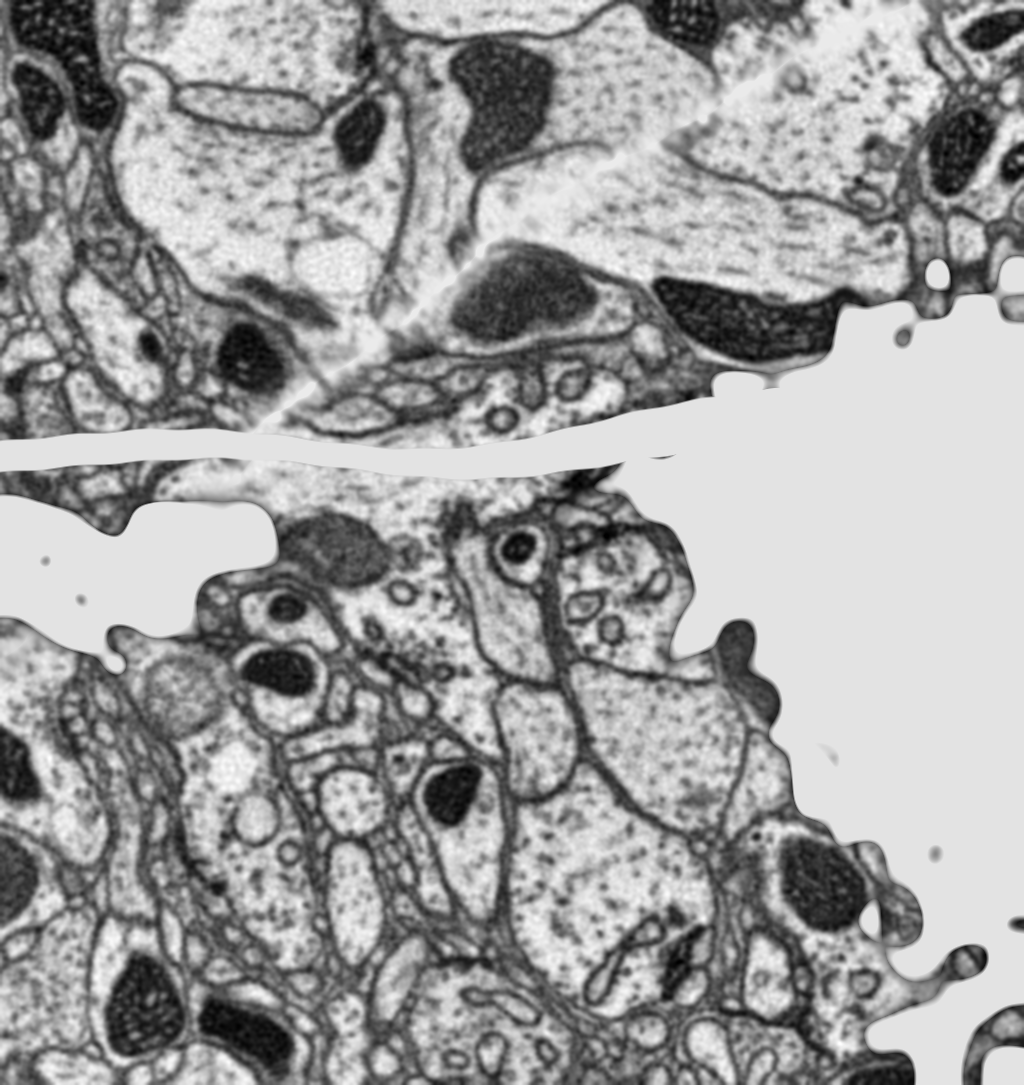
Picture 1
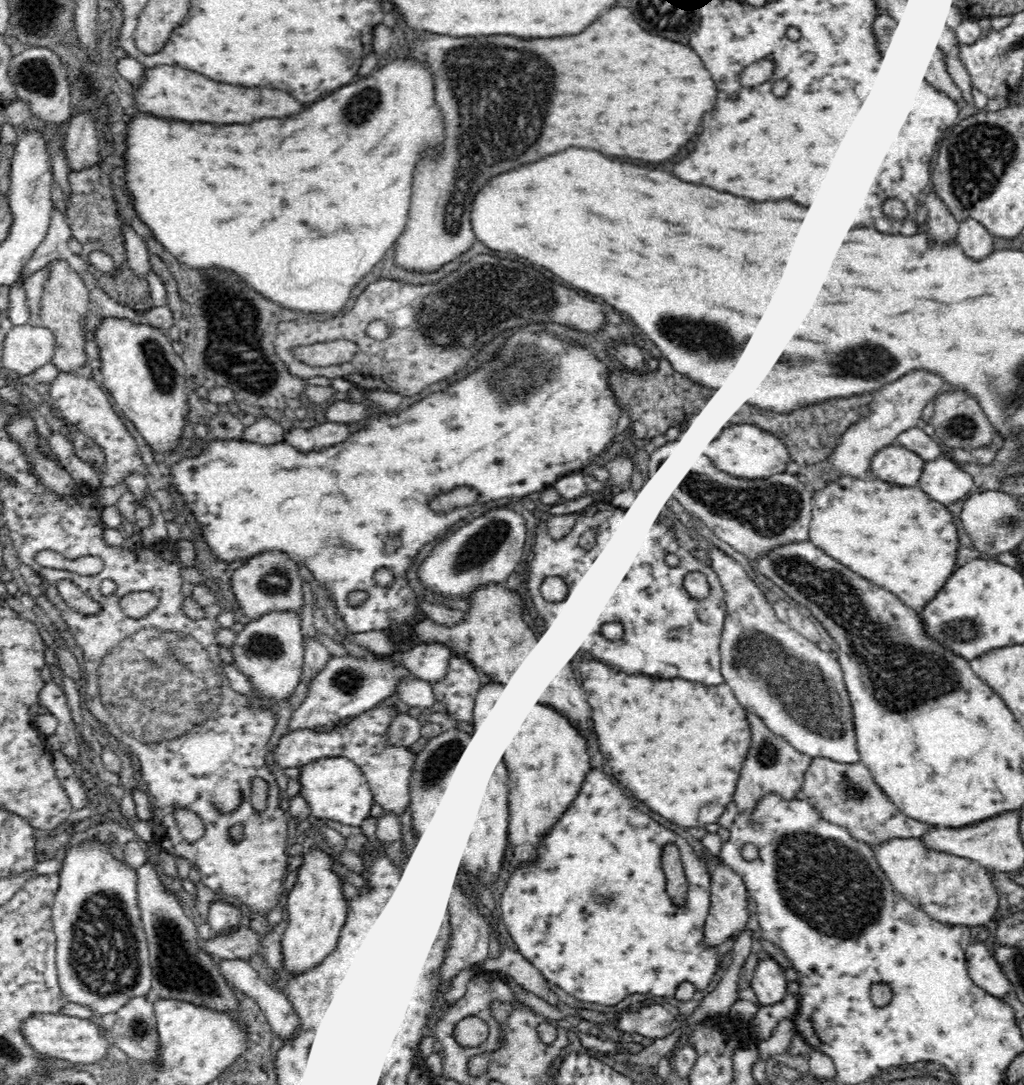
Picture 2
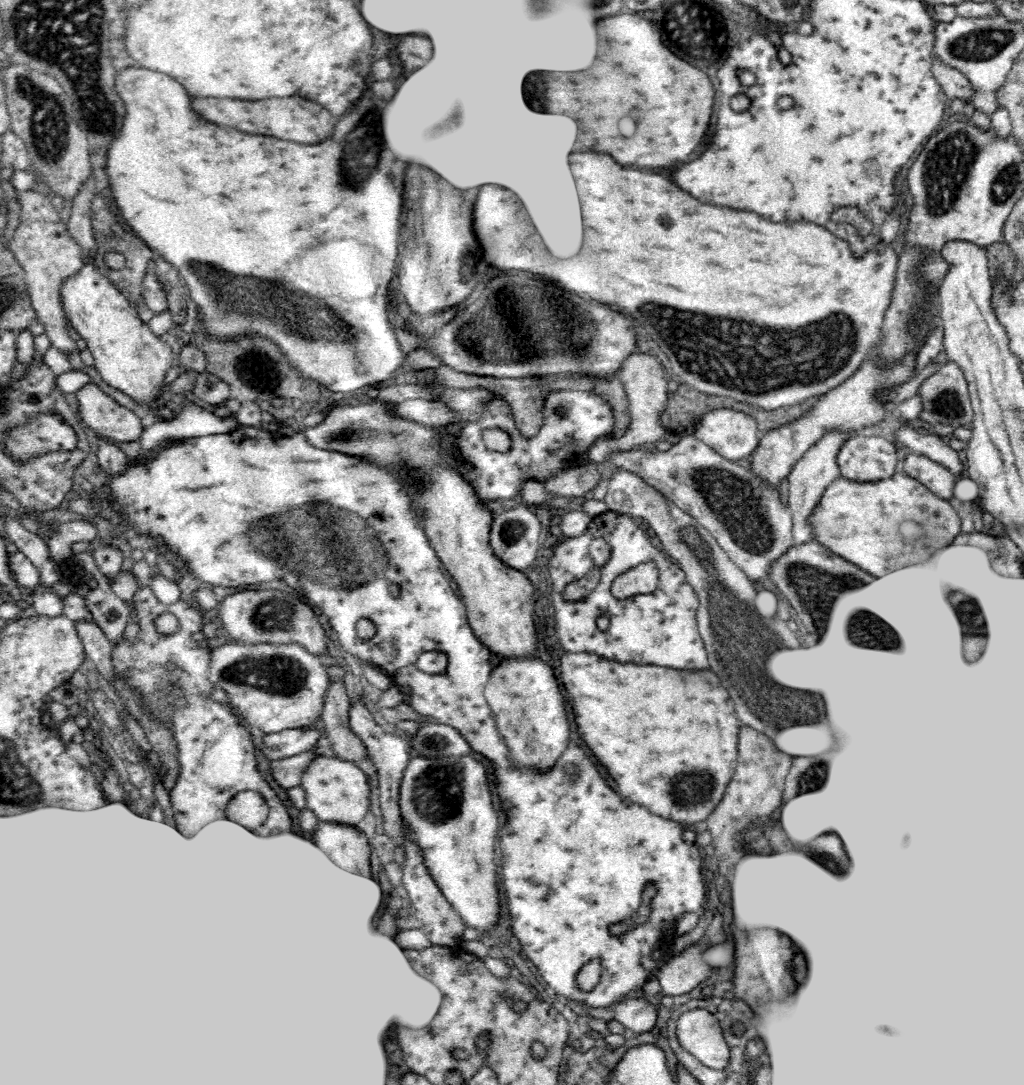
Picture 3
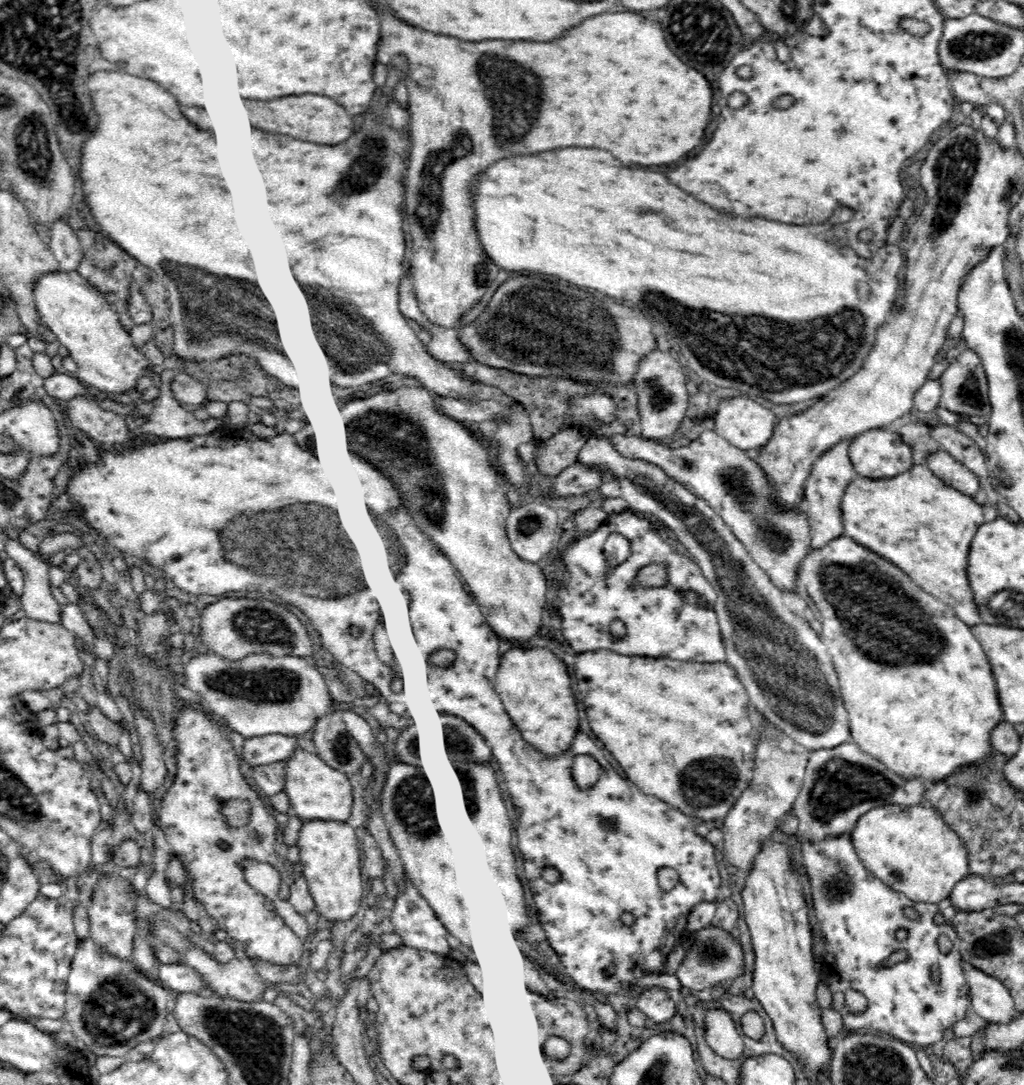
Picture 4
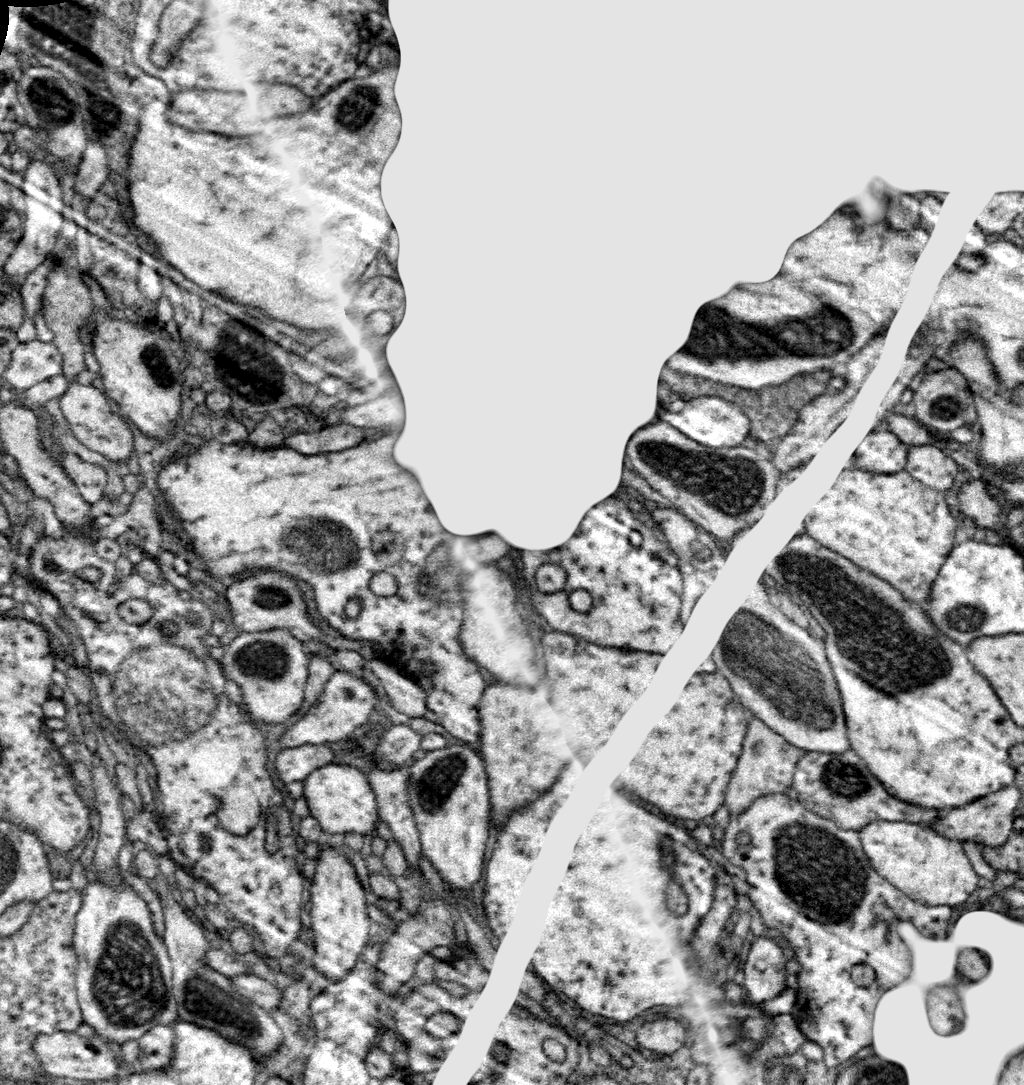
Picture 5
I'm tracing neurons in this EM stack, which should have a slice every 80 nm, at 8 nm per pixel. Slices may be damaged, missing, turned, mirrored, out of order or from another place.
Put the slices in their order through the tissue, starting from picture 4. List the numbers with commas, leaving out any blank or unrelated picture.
4, 3, 1, 5, 2

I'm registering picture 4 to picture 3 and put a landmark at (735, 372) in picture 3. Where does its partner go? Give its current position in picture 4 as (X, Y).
(751, 367)

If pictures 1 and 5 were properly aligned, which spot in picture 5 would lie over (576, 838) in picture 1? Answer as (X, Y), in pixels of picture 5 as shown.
(586, 843)

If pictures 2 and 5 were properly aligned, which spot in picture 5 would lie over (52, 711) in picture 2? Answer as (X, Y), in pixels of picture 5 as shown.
(61, 722)

